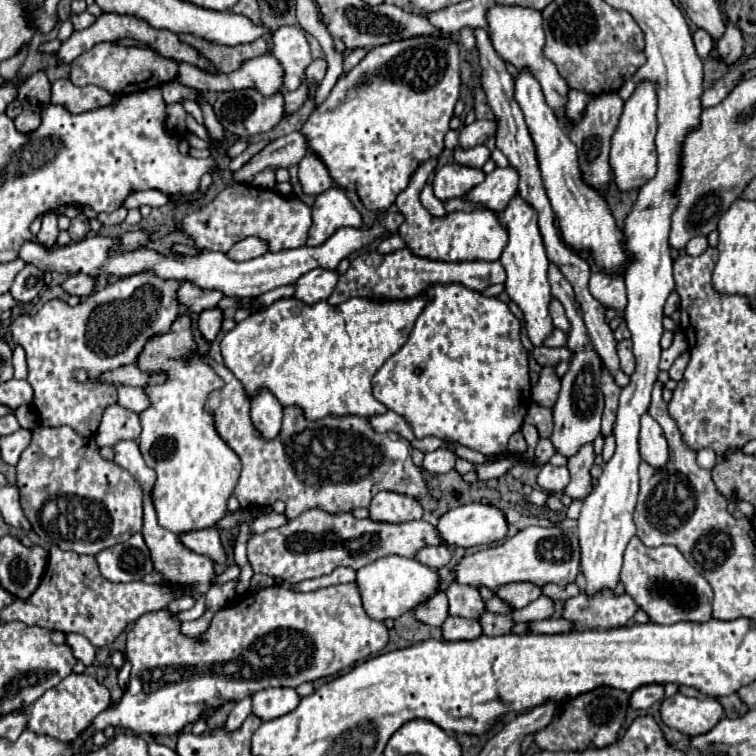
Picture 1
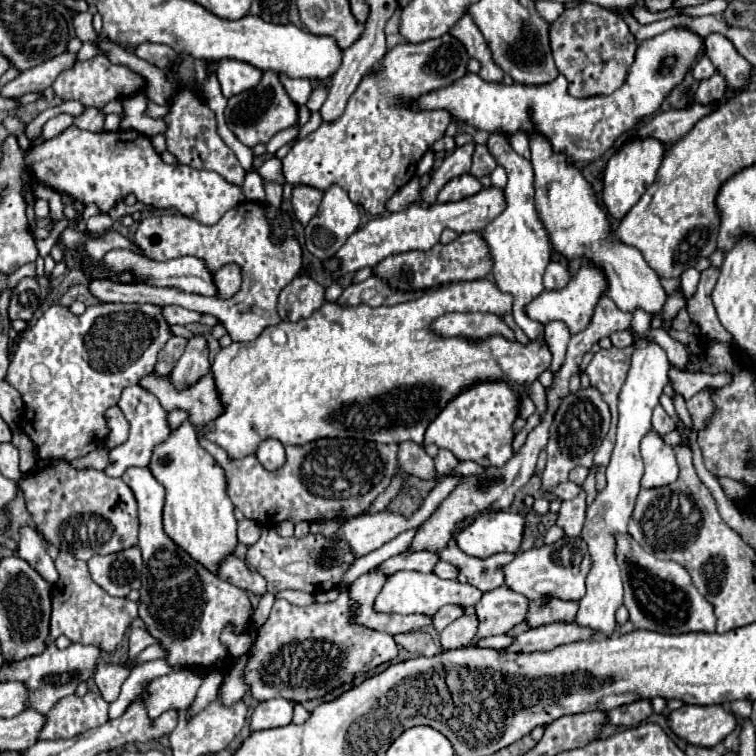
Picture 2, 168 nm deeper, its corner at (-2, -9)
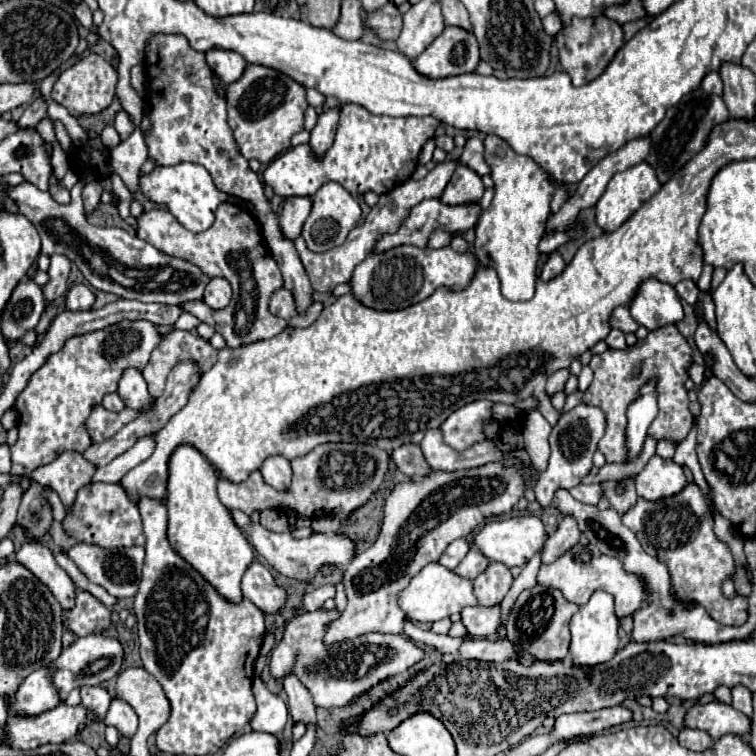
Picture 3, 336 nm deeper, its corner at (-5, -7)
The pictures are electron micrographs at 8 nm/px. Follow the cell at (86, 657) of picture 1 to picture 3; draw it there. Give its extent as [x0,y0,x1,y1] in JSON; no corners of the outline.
[103,698,137,736]

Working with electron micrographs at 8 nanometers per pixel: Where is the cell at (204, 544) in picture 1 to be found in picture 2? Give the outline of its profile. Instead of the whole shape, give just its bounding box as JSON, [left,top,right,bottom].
[220,556,266,596]

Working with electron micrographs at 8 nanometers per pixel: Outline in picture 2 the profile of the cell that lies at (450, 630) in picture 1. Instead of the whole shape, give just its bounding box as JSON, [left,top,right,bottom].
[474,586,528,638]

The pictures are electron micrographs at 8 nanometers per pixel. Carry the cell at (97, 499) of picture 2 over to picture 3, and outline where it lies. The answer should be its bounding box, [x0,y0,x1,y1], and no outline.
[63,482,143,548]

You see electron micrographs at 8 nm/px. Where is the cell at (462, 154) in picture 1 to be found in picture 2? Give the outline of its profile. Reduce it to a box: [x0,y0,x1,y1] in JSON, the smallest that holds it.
[470,144,496,178]

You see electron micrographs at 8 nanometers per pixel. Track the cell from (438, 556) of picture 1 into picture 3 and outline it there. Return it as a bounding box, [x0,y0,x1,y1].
[453,548,489,580]

